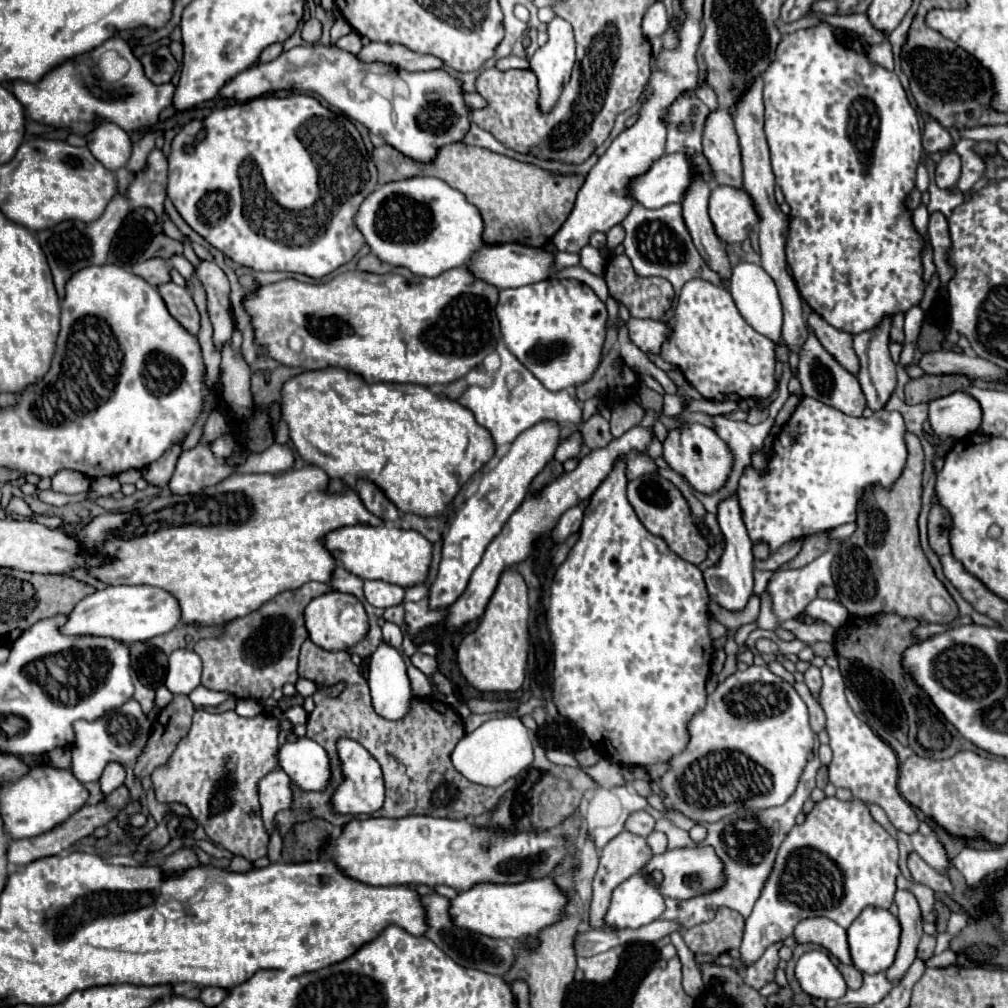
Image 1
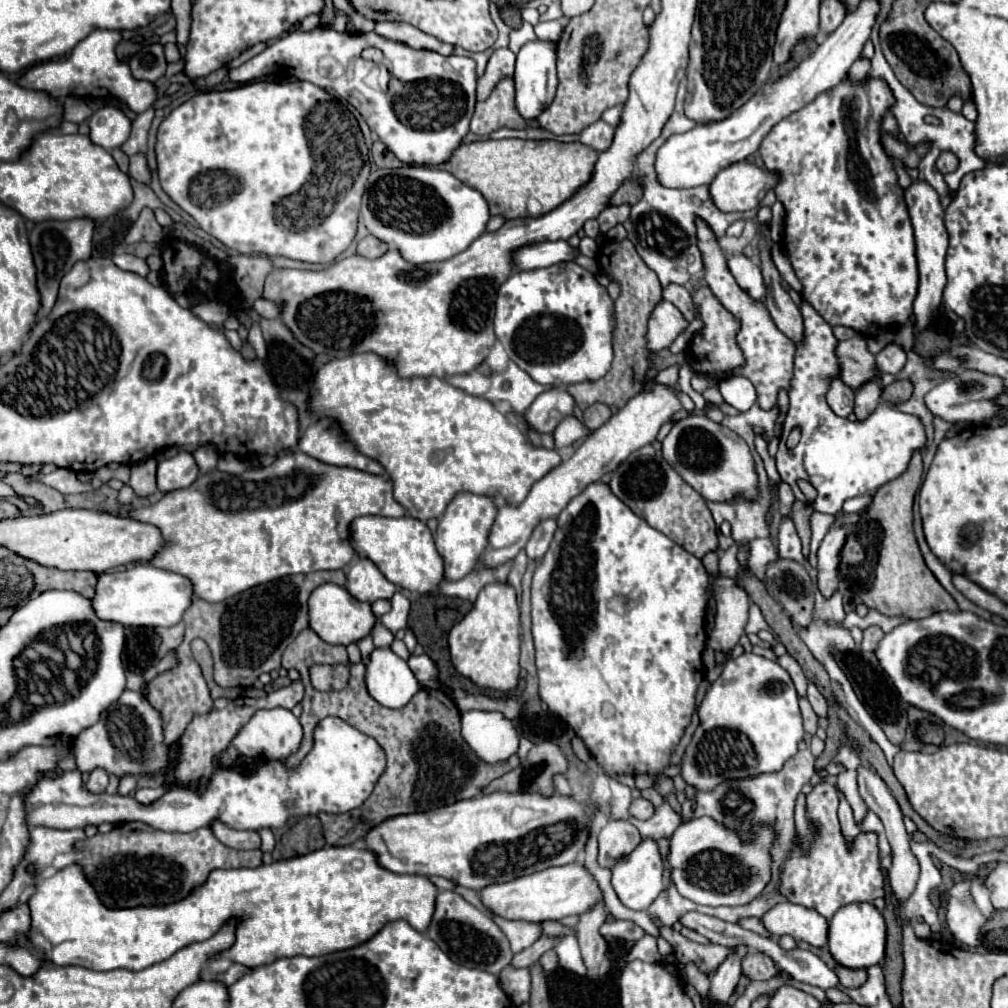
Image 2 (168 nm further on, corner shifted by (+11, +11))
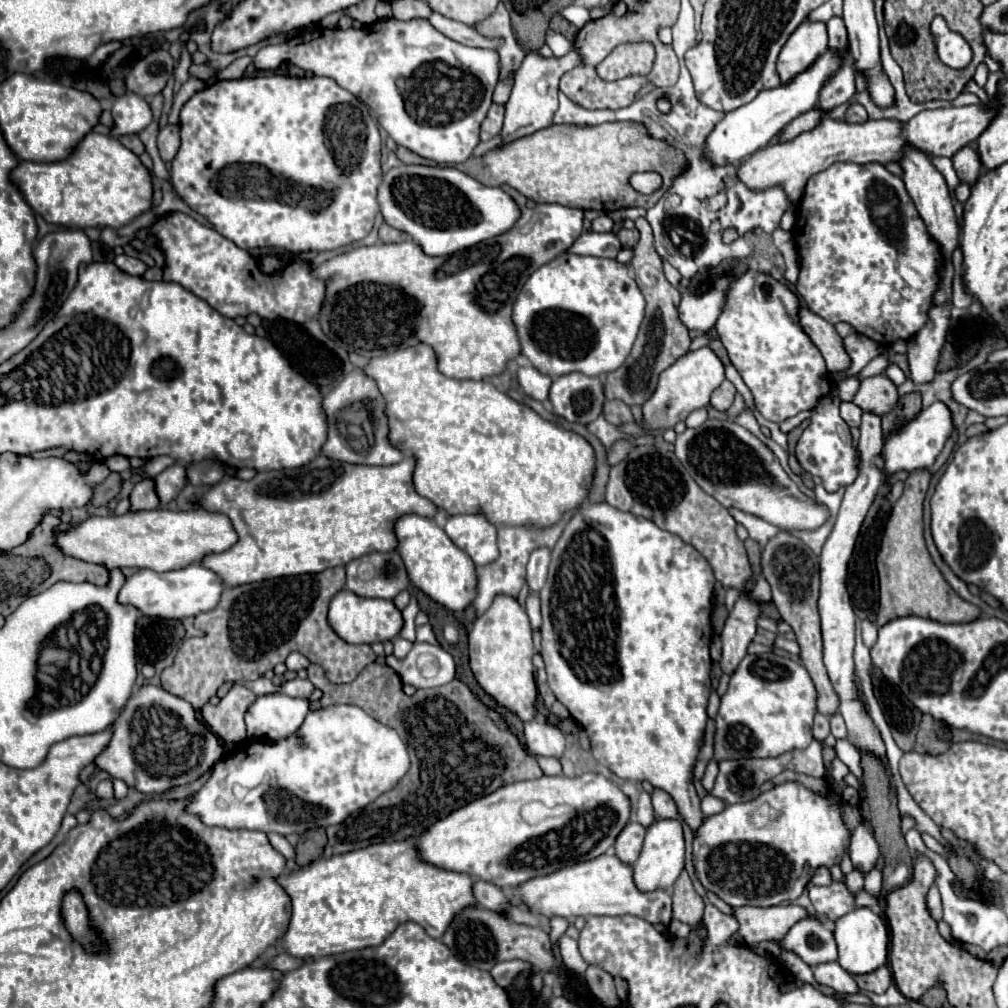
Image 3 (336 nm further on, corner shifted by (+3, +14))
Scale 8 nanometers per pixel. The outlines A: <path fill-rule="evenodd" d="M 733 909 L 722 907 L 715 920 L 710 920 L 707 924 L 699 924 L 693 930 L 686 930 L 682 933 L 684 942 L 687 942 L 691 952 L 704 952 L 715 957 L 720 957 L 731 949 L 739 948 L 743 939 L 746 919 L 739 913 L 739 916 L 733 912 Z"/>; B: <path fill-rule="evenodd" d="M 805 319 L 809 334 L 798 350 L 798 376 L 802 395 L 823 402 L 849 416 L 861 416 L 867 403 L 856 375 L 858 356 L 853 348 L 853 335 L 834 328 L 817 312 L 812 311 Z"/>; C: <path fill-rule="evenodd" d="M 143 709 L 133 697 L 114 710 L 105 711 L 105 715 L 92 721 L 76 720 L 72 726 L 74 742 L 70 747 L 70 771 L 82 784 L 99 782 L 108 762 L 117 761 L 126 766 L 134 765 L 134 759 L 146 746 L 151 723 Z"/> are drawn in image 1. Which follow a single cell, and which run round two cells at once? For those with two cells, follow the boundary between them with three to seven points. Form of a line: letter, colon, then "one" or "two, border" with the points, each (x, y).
A: one
B: two, border (809, 330), (846, 369), (855, 375)
C: one

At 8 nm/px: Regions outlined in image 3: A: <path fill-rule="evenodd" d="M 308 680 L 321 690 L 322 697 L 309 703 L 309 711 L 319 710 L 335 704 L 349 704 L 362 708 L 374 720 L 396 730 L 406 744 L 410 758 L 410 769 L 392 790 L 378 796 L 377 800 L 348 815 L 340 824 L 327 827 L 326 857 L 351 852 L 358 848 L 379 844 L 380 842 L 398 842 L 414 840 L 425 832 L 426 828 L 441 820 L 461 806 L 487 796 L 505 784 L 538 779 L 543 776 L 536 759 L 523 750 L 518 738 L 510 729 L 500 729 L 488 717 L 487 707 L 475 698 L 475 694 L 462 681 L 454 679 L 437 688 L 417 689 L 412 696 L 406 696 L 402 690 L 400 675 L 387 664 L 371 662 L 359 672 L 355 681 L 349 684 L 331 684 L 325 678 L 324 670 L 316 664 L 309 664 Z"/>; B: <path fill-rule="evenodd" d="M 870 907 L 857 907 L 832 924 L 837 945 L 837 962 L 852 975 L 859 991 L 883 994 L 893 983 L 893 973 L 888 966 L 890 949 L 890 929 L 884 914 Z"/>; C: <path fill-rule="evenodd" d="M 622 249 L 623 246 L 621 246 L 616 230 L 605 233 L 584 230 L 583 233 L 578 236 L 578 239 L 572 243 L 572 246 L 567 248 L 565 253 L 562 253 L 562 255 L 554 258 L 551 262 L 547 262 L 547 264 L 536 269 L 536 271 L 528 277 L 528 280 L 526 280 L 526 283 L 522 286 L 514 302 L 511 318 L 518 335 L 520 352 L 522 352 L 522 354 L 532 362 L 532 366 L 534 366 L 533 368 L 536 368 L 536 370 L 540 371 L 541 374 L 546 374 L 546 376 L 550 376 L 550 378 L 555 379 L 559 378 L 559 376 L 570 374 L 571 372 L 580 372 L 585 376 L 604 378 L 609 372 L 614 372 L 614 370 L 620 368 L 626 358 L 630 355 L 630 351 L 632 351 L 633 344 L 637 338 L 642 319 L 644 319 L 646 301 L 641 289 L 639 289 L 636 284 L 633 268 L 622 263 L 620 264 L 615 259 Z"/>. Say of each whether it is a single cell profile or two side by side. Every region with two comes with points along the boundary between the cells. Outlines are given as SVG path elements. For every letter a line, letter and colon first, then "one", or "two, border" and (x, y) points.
A: one
B: two, border (887, 965), (880, 965), (867, 973), (852, 975)
C: two, border (565, 253), (571, 252), (578, 255), (594, 255), (596, 257), (614, 259)

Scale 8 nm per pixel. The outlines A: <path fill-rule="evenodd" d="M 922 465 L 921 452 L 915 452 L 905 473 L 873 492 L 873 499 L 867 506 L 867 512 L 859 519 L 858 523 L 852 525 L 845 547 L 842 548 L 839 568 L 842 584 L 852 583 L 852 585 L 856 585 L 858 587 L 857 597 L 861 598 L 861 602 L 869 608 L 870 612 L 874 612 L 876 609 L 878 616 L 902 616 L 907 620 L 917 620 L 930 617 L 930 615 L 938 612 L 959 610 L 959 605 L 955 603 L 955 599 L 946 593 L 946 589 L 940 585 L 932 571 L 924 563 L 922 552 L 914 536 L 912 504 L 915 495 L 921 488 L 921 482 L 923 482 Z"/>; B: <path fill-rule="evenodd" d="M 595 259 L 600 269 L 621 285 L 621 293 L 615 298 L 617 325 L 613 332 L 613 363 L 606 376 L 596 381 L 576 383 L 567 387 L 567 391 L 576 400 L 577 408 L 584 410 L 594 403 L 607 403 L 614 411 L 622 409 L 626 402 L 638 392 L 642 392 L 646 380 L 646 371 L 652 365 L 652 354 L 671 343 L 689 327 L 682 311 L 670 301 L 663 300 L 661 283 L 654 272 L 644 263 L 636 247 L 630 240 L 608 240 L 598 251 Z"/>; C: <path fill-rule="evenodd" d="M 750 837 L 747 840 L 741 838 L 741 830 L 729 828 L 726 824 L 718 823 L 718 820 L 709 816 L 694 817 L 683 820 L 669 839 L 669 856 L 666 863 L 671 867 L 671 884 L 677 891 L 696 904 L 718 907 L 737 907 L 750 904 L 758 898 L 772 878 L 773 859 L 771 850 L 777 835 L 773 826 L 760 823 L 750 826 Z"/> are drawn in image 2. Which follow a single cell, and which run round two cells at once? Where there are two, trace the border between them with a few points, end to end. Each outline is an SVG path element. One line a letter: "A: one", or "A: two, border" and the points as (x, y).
A: one
B: two, border (663, 300), (650, 314), (645, 335), (646, 345), (653, 351)
C: one

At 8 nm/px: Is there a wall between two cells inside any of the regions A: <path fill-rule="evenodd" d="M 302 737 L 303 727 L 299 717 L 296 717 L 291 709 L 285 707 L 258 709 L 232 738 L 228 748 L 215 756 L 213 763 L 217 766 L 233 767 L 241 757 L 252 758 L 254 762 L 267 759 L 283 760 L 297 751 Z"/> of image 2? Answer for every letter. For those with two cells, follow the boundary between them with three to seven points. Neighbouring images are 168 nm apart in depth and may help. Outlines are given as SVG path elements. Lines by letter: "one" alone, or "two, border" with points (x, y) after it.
A: one

